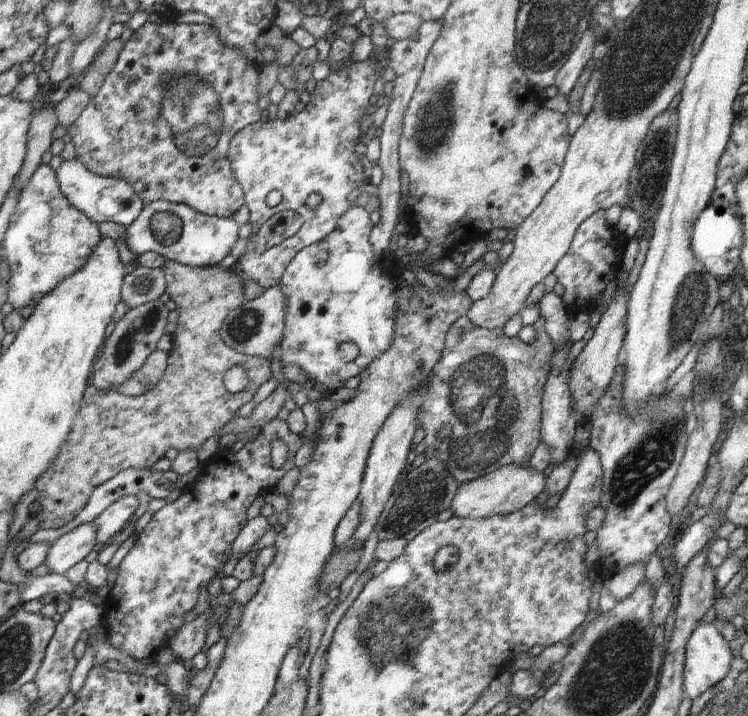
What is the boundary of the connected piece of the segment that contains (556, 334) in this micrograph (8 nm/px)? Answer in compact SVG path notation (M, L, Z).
M554 291L545 293L538 303L540 314L545 320L546 332L550 335L555 347L561 347L568 341L570 312L562 297Z

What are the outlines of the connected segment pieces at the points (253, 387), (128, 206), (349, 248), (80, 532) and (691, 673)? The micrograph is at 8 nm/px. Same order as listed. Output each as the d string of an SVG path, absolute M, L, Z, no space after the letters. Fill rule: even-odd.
M168 259L165 260L162 270L167 280L167 293L176 302L176 310L179 312L179 323L171 335L174 346L167 353L166 370L154 388L137 397L129 397L116 390L99 389L92 384L86 387L70 434L62 444L57 458L35 484L36 490L42 495L36 500L42 504L42 510L38 515L30 514L30 518L38 517L41 528L60 528L72 522L86 506L97 486L127 468L152 468L157 460L164 457L164 452L168 448L176 448L179 452L196 452L210 436L218 434L234 418L239 408L252 400L264 382L272 378L270 360L240 354L222 340L221 324L231 309L242 306L246 300L243 284L234 271L219 265L194 268ZM232 366L243 366L249 380L248 386L236 394L229 393L223 381L224 373Z
M74 158L71 161L64 161L55 173L58 179L60 190L79 211L82 211L90 220L95 223L109 222L118 223L123 227L132 224L144 208L140 197L124 179L118 177L101 177L90 172L82 161Z
M362 207L347 210L336 223L336 228L322 241L303 248L286 267L278 284L285 296L285 327L277 358L283 366L295 364L310 380L316 380L321 392L342 388L352 376L360 374L374 359L382 356L393 341L397 317L396 288L388 274L382 274L382 261L375 259L369 241L373 224ZM352 341L359 353L354 361L346 362L338 350L340 344Z
M94 523L81 524L68 533L60 536L50 547L44 564L51 568L52 573L63 574L80 560L90 559L94 556L94 545L97 543Z
M697 624L690 635L685 650L685 665L683 668L683 687L690 700L696 700L709 688L726 678L732 662L732 651L729 642L722 637L716 624Z

